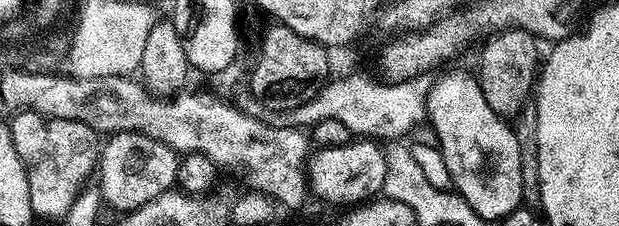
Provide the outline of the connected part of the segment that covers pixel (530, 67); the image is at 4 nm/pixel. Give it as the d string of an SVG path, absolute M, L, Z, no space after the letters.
M506 28L492 33L484 44L479 58L479 70L475 72L476 79L479 81L482 93L485 94L489 108L504 118L514 117L526 105L529 90L531 88L532 91L533 88L539 60L538 41L536 37L520 28Z

